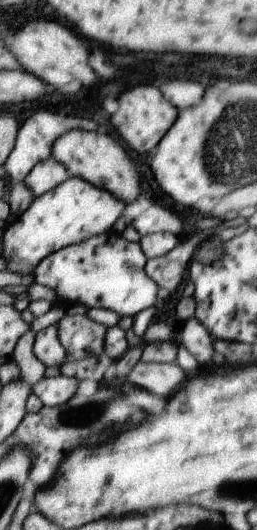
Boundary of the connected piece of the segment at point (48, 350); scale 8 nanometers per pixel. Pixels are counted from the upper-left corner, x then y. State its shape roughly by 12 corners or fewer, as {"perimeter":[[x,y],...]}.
{"perimeter":[[59,325],[36,334],[34,351],[56,369],[70,358]]}

